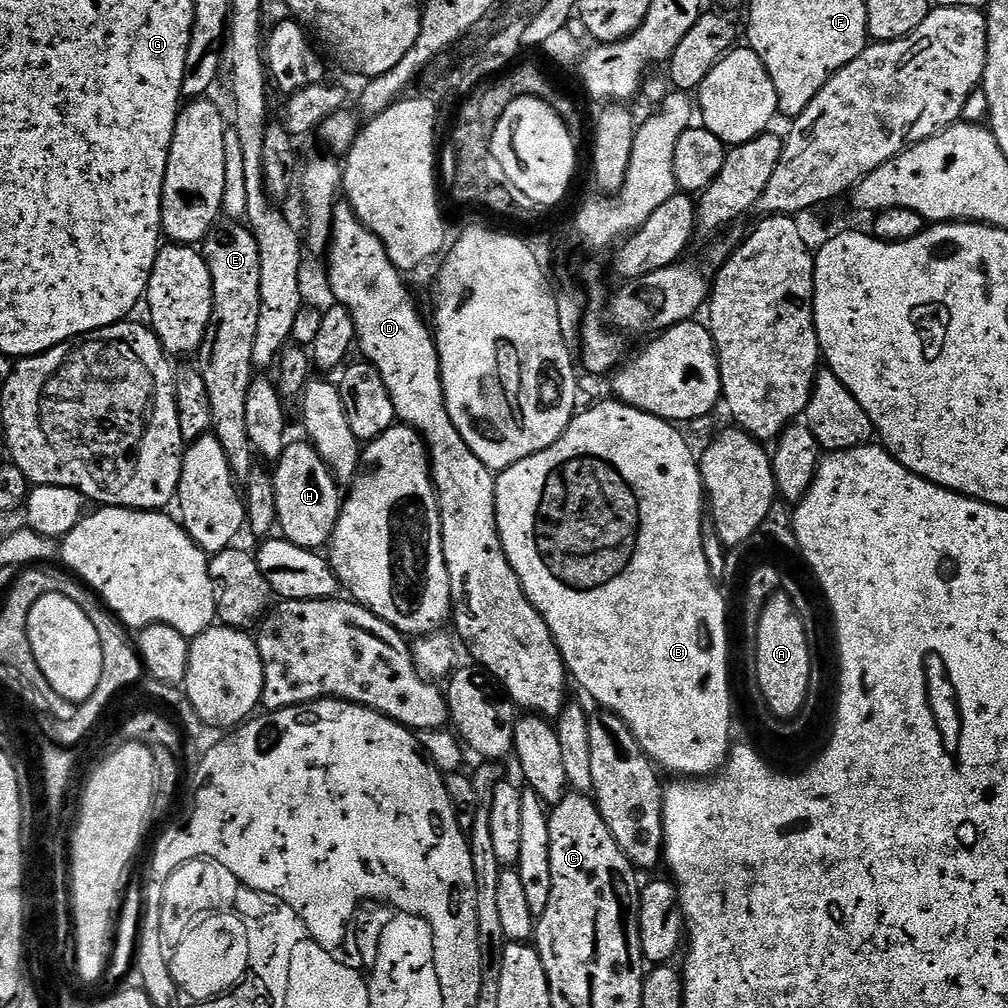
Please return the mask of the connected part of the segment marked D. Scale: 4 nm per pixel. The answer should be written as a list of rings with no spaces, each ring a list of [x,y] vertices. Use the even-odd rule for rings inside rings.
[[[347,202],[337,203],[334,209],[332,239],[326,259],[328,284],[336,295],[335,303],[350,310],[354,318],[356,344],[359,351],[360,348],[364,351],[363,359],[376,367],[378,374],[382,374],[382,382],[386,382],[386,390],[390,390],[390,398],[394,402],[397,421],[419,432],[428,446],[432,483],[436,485],[436,497],[440,500],[442,550],[452,587],[452,607],[457,632],[455,635],[462,644],[464,639],[469,654],[477,660],[473,661],[497,685],[500,683],[508,691],[507,699],[513,705],[521,704],[529,713],[545,718],[558,717],[569,699],[567,696],[570,673],[564,667],[564,659],[548,623],[528,600],[518,574],[506,558],[496,521],[496,476],[491,468],[476,457],[474,450],[466,446],[462,434],[458,434],[458,426],[454,426],[446,410],[436,338],[433,329],[424,325],[424,320],[416,309],[416,300],[404,281],[407,280],[405,273],[394,266],[384,243],[356,217],[356,211]]]

